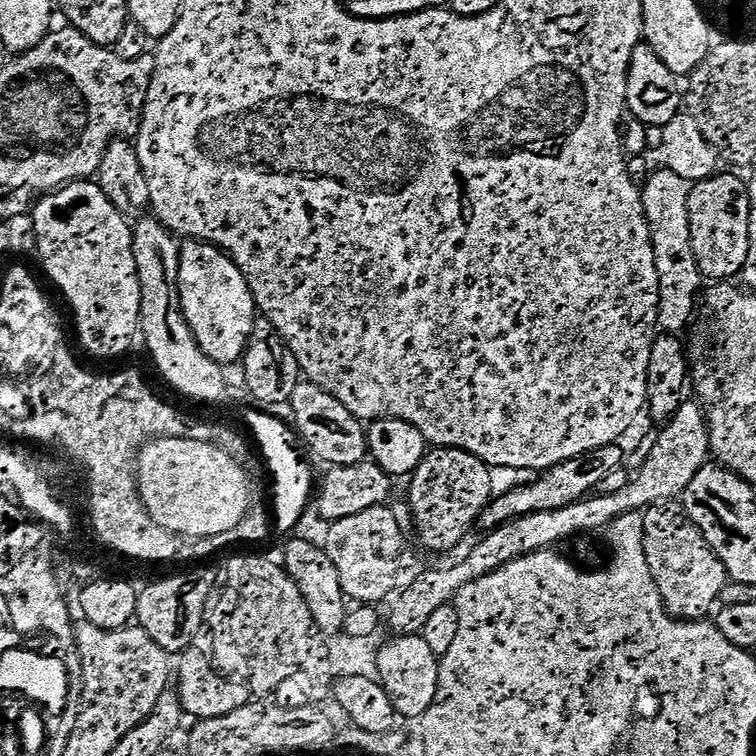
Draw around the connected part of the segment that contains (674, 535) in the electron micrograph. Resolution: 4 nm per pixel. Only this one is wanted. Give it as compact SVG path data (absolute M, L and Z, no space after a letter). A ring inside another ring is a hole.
M668 502L663 506L650 507L643 513L642 547L666 611L681 620L699 620L705 615L704 611L723 594L724 587L730 584L730 577L702 530L678 504Z

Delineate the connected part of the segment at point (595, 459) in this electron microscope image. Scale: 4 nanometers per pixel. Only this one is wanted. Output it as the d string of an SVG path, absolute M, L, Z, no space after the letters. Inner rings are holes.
M621 443L607 444L594 452L589 452L577 459L553 466L543 473L541 480L533 484L524 484L521 488L512 488L495 497L488 505L482 517L485 529L493 530L509 524L514 520L522 519L523 516L538 514L539 512L554 512L562 510L576 502L587 499L608 476L614 473L624 462L626 456Z

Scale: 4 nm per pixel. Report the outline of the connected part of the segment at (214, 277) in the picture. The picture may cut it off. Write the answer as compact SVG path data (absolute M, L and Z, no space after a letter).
M185 239L180 244L180 273L177 276L176 283L180 287L181 308L184 311L185 320L196 336L198 346L210 359L220 365L229 366L235 360L236 363L243 361L245 353L250 348L250 341L253 339L252 331L256 328L258 309L256 297L248 277L236 265L232 257L224 249L209 244L207 240Z

